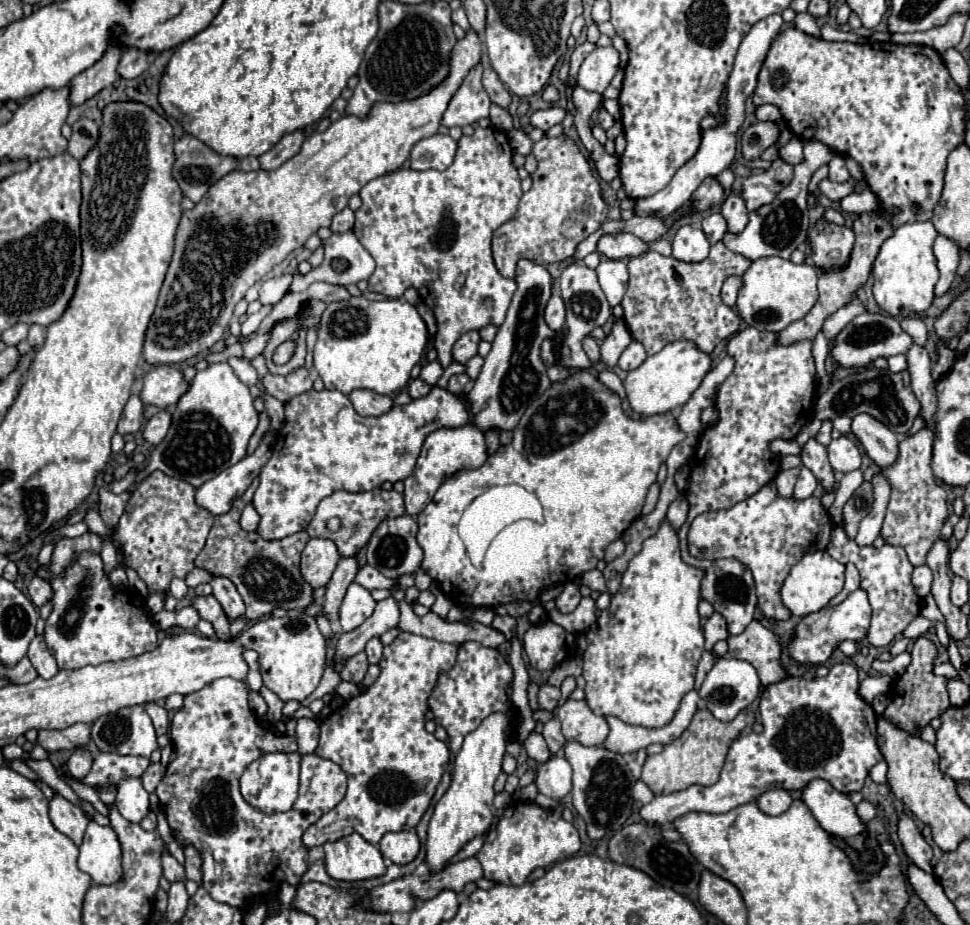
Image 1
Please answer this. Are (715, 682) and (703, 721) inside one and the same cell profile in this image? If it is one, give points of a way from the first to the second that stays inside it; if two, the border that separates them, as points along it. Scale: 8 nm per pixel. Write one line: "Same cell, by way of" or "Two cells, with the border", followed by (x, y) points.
Two cells, with the border (702, 706), (707, 708), (713, 714), (713, 717), (724, 722), (733, 721), (741, 711), (752, 707)

